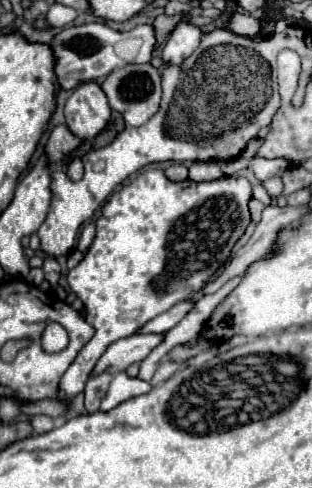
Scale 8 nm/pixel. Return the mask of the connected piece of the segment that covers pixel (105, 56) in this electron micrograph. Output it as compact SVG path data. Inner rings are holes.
M87 23L87 25L79 25L79 27L77 25L65 27L51 41L51 49L55 53L55 73L57 73L61 89L73 89L81 81L107 77L113 69L125 67L127 61L119 55L117 45L125 39L131 39L131 37L141 39L141 49L139 49L139 55L137 55L137 63L149 63L151 53L153 53L155 43L157 43L153 25L139 25L139 27L135 27L133 31L127 31L127 33L115 31L115 29L107 27L105 23Z

